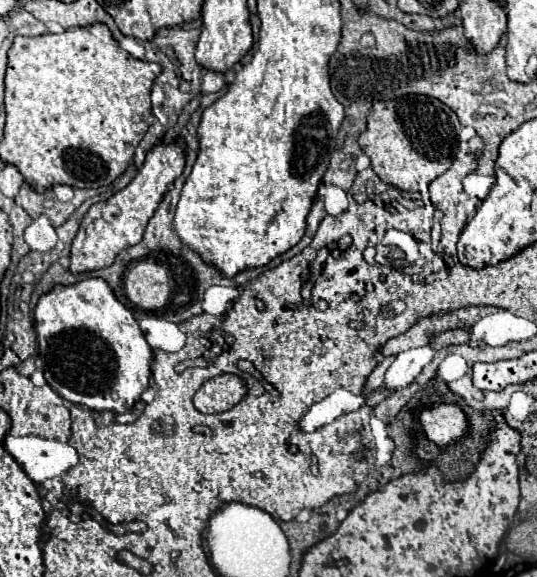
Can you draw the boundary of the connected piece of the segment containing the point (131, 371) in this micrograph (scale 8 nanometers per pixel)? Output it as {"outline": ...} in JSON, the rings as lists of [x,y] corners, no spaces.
{"outline":[[[84,278],[76,284],[56,284],[50,292],[42,294],[34,310],[34,326],[38,334],[38,360],[44,370],[46,382],[68,402],[86,406],[96,412],[128,412],[140,394],[150,386],[152,348],[146,342],[134,314],[114,296],[104,278]]]}

